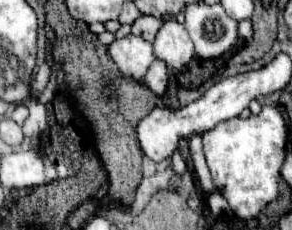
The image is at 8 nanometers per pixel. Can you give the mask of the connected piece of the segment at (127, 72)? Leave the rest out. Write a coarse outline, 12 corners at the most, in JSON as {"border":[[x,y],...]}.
{"border":[[126,35],[108,47],[118,71],[142,81],[156,61],[152,43]]}

